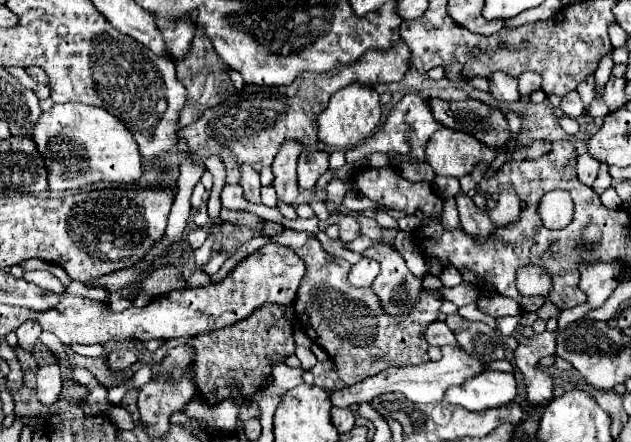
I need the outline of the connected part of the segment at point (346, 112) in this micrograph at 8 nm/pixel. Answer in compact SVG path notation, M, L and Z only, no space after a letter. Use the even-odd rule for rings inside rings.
M349 84L335 92L329 100L329 106L315 118L317 138L331 150L349 150L363 142L365 138L369 138L375 132L379 120L381 120L379 94L371 86Z

